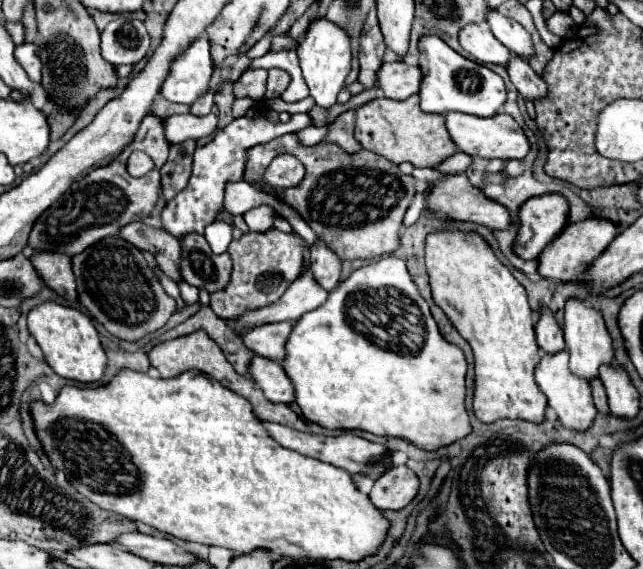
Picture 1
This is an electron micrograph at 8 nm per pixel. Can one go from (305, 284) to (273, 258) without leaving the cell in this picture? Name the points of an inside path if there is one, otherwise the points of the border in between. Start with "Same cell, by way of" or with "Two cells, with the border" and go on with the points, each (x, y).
Two cells, with the border (233, 322), (244, 313), (263, 309), (279, 301), (286, 292), (286, 289), (297, 279), (297, 276), (300, 276), (305, 260)

